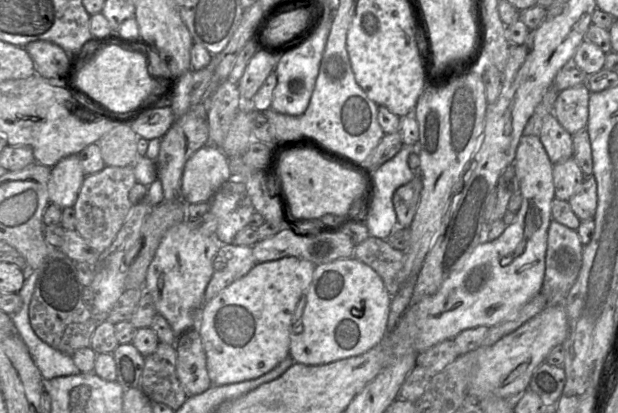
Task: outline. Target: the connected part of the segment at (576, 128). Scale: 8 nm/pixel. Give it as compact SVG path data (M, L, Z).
M586 83L558 93L553 107L553 115L572 136L587 127L590 94Z

